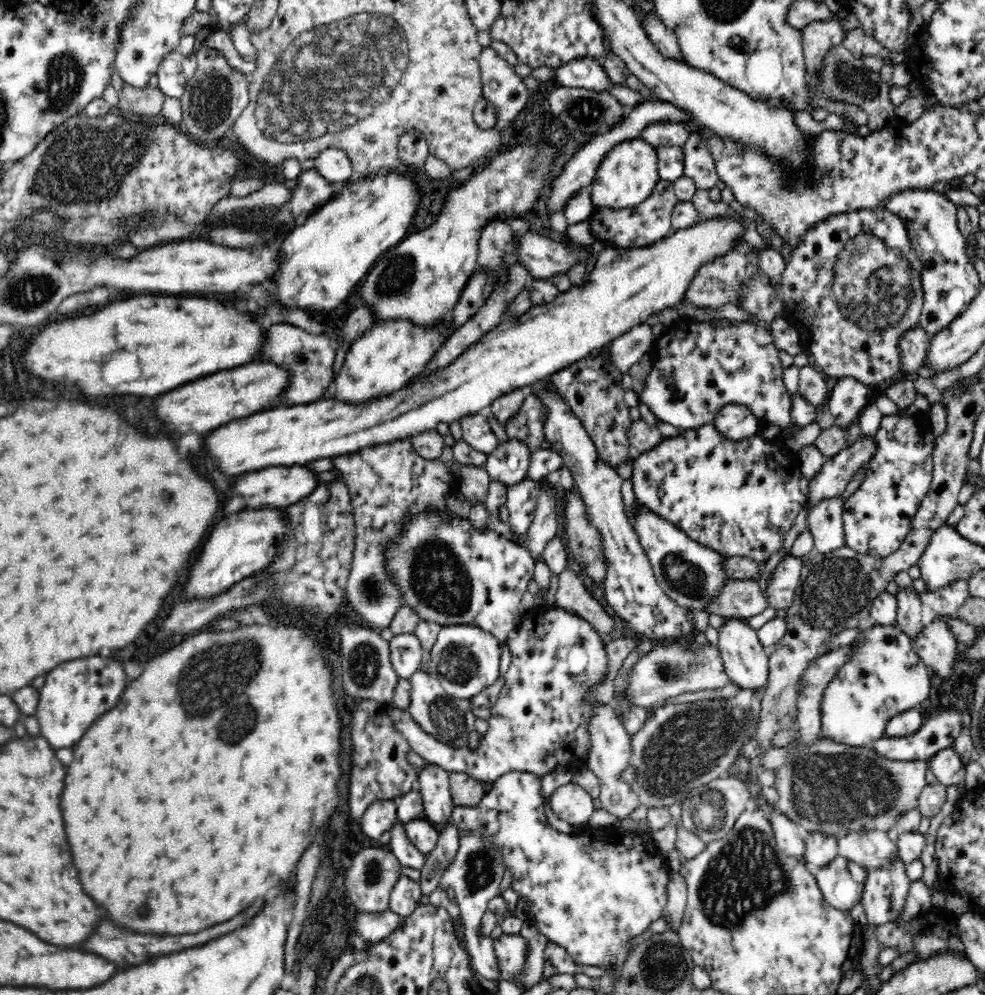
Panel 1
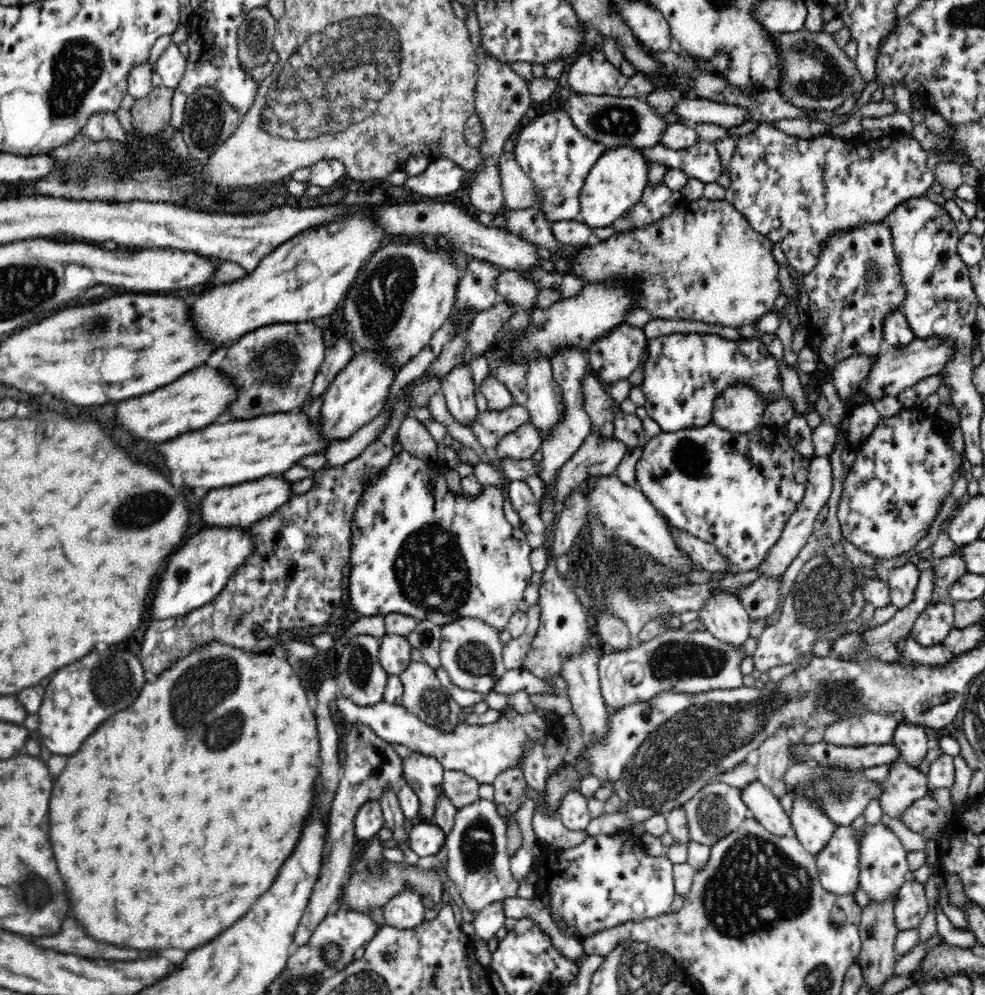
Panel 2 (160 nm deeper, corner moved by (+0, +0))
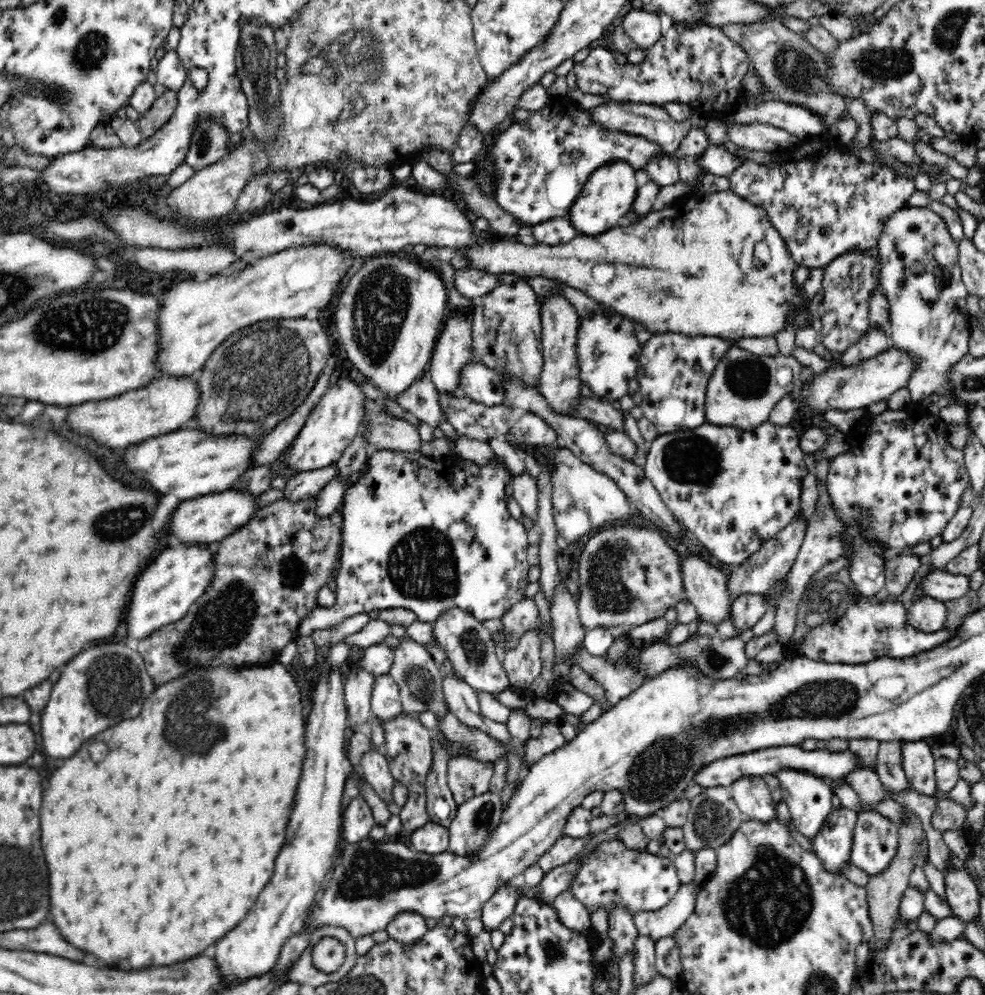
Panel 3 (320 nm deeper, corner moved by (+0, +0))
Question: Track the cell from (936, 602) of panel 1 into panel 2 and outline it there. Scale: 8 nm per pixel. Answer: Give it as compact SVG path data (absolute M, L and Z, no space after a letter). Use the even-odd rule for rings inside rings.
M957 555L948 556L947 558L936 558L931 565L935 569L935 594L934 602L948 603L948 593L946 588L956 582L960 576L967 573L964 559Z

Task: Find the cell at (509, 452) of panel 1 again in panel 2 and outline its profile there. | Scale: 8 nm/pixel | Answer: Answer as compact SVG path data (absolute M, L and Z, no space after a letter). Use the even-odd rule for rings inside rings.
M528 420L516 430L504 434L494 451L497 456L507 456L512 460L526 460L530 459L538 448L541 448L543 442L543 434L534 423Z

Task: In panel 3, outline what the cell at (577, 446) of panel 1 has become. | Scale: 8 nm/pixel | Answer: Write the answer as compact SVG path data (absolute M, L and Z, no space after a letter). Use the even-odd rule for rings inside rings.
M506 273L498 275L497 286L488 295L475 299L473 305L474 362L482 362L496 373L521 378L537 388L542 372L543 354L540 322L541 301L525 277Z

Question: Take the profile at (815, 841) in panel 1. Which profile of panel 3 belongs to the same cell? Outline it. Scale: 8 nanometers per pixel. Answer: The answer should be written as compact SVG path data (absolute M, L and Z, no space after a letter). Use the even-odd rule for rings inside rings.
M781 769L774 773L776 780L780 783L784 801L788 805L791 820L795 825L796 830L800 831L806 838L813 840L816 832L820 830L822 822L825 818L830 816L830 810L833 807L833 789L829 782L823 777L808 773L807 771L800 771L796 769Z

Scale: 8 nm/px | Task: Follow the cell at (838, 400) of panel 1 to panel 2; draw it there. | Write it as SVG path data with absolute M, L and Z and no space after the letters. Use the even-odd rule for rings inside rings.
M854 354L834 364L830 372L842 401L852 398L858 384L862 384L864 378L868 376L868 370L873 362L874 356Z

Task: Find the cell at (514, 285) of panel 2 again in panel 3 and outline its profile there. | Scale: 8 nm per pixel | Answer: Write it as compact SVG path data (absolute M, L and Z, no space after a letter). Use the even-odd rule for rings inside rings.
M472 267L454 269L451 278L456 292L473 300L484 294L488 295L498 283L498 275L484 273Z

